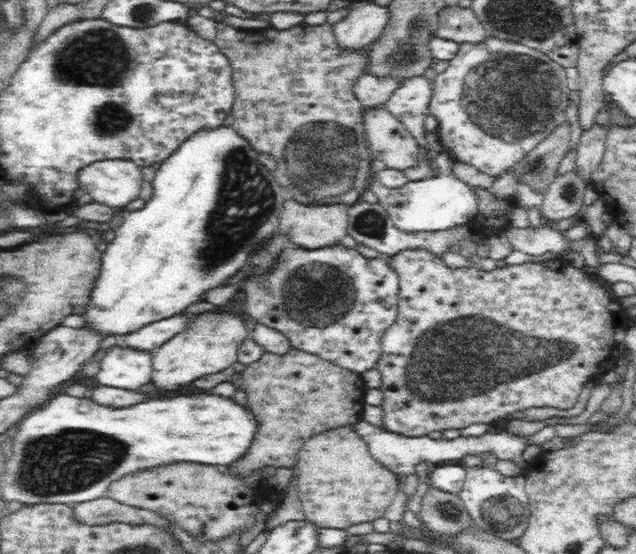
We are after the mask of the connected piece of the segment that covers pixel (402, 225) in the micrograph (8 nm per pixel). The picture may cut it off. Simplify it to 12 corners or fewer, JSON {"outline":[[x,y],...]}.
{"outline":[[448,153],[440,177],[388,188],[370,182],[406,235],[444,232],[476,216],[472,186]]}

